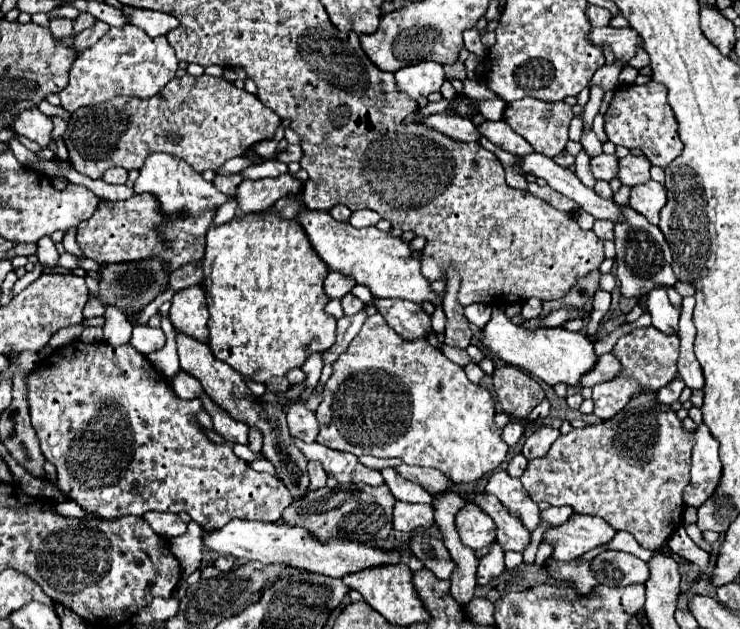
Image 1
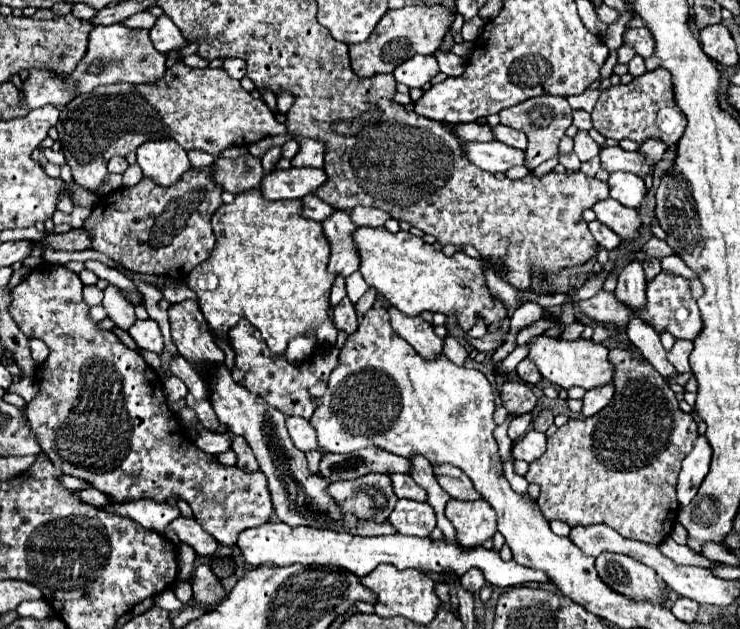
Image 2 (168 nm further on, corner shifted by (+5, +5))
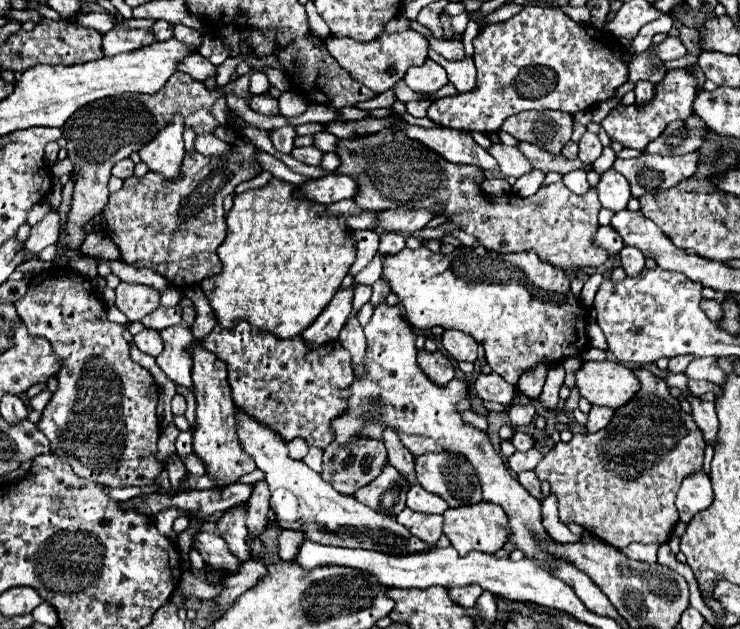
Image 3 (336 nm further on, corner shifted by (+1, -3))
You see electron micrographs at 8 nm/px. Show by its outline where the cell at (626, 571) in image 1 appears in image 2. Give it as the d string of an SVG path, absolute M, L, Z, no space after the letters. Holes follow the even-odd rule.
M603 552L595 560L595 568L599 578L617 594L657 604L665 604L667 600L667 584L657 582L657 574L639 560Z

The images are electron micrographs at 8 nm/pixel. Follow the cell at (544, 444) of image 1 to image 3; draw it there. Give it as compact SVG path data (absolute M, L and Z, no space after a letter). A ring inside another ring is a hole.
M531 448L527 452L515 452L507 464L513 472L523 472L523 470L535 470L535 466L543 460L543 454L537 448Z

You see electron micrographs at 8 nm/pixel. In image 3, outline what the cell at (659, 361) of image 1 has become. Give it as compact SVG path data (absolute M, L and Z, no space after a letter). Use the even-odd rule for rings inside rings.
M593 406L591 412L587 414L587 432L597 432L601 428L605 428L613 416L613 408L605 408L605 406Z

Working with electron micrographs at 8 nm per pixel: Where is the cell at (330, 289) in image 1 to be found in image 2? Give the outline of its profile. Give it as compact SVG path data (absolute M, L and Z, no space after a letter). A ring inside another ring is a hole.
M341 210L323 222L323 230L331 244L329 272L347 278L359 268L359 250L353 242L353 232L357 230L357 226L349 218L349 214Z

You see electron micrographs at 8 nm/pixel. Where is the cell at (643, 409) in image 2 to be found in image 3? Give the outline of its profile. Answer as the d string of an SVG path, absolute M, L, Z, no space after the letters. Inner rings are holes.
M645 368L633 372L641 382L641 392L637 392L629 404L615 410L605 430L595 434L573 434L567 444L557 442L535 468L537 478L551 484L551 494L557 498L559 520L563 524L575 522L615 548L625 548L631 542L659 546L671 538L671 532L679 522L679 512L675 508L677 490L687 474L703 468L705 450L705 440L695 426L693 416L681 410L679 400L669 394L667 384Z

